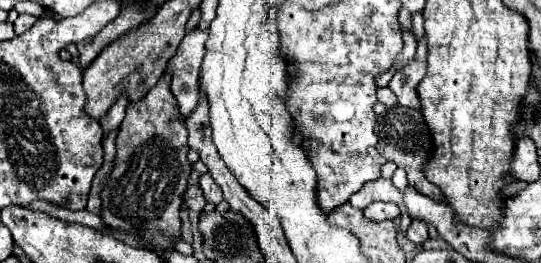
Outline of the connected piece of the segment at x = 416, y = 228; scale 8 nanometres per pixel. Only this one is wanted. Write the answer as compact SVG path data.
M414 219L414 221L412 221L412 225L408 227L406 237L408 237L412 243L416 243L416 245L424 243L424 241L428 239L428 227L426 227L426 223L424 223L424 221L420 221L420 219Z

